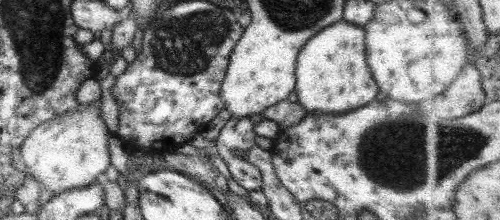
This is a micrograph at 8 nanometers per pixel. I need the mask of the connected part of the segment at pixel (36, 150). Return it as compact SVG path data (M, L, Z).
M100 103L97 106L78 105L75 110L53 117L51 121L40 123L33 128L22 146L19 146L20 159L25 178L37 181L39 190L47 191L51 198L63 191L91 185L109 167L107 138L109 132L100 116Z

